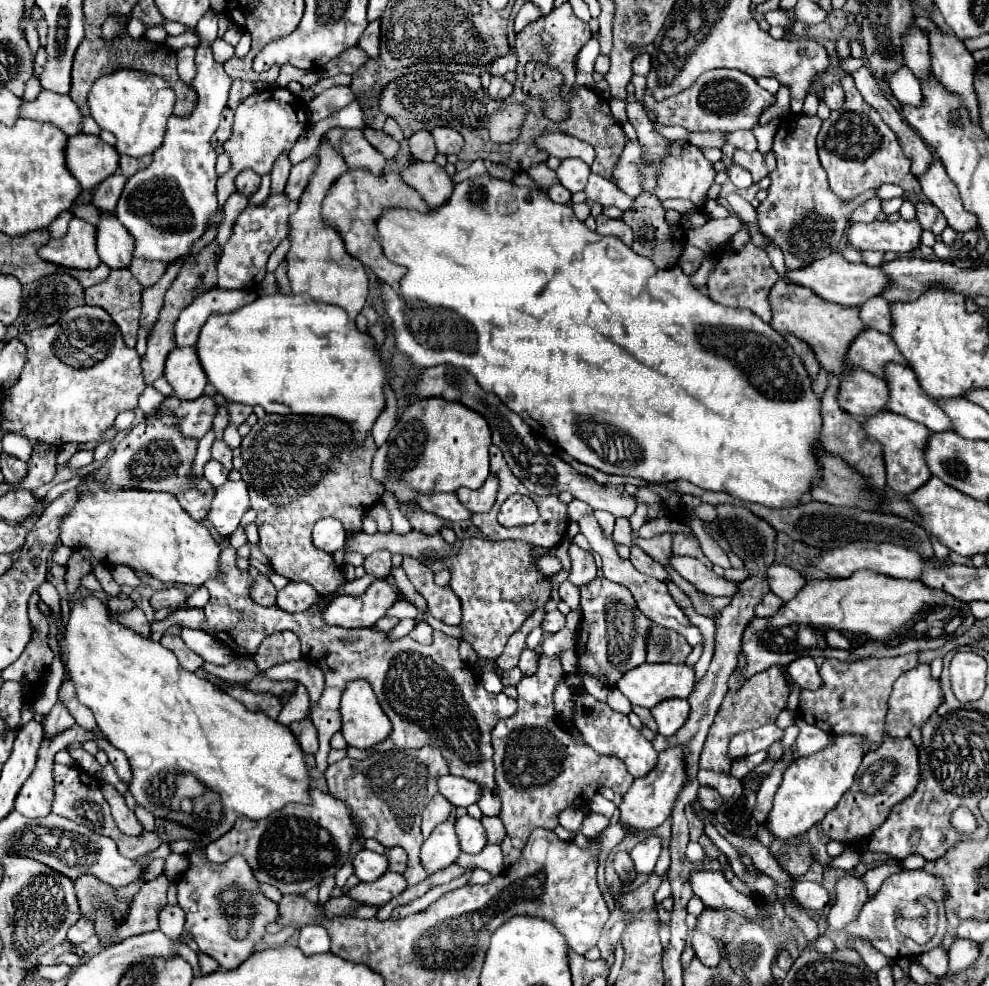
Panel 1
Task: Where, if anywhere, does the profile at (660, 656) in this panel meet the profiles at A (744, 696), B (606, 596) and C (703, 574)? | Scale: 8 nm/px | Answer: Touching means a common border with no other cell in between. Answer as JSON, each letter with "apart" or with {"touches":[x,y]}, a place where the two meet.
{"A":"apart","B":{"touches":[645,642]},"C":"apart"}

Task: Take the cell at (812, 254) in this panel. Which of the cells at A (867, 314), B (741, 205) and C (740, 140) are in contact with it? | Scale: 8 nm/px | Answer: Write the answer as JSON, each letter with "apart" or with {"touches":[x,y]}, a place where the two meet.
{"A":"apart","B":{"touches":[756,216]},"C":"apart"}

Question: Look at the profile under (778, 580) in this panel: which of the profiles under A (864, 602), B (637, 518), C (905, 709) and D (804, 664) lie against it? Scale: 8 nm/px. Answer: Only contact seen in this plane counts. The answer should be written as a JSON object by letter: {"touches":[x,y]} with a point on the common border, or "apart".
{"A":{"touches":[796,593]},"B":"apart","C":"apart","D":"apart"}

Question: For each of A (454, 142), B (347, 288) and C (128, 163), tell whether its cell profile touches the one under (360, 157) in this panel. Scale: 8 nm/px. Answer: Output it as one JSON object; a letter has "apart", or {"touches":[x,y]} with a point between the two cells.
{"A":"apart","B":{"touches":[339,150]},"C":"apart"}

